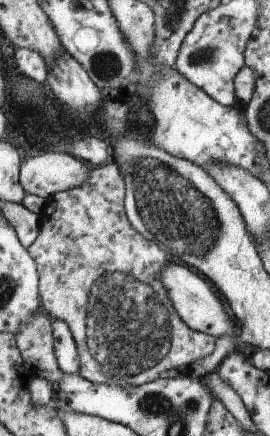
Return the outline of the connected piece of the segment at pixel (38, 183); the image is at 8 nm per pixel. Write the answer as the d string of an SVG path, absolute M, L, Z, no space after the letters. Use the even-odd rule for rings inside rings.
M45 152L21 163L19 182L27 194L34 194L49 200L56 193L81 186L88 179L88 171L89 165L87 163L68 153Z

